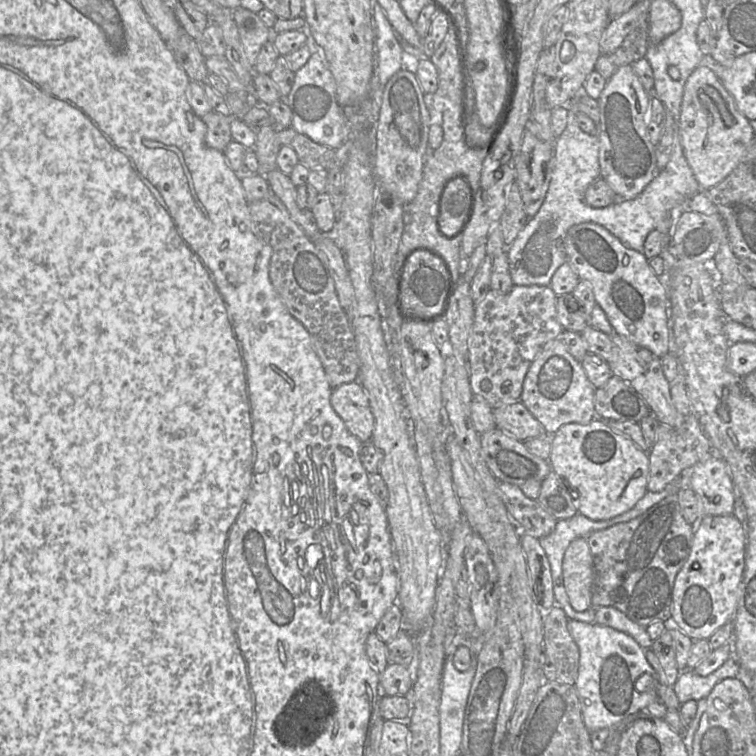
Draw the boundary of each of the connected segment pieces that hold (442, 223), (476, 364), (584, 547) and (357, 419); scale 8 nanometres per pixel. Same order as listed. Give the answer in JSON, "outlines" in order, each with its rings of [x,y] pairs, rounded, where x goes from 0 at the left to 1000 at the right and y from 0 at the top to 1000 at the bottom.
{"outlines":[[[[611,233],[598,235],[583,258],[579,302],[590,313],[612,307],[610,296],[619,272],[619,249],[614,237]]],[[[679,377],[671,388],[663,388],[648,382],[640,392],[640,394],[635,399],[631,399],[628,402],[626,430],[619,447],[620,504],[626,521],[628,524],[638,525],[651,541],[663,538],[669,534],[676,534],[688,529],[692,504],[702,479],[706,476],[706,474],[712,470],[712,467],[725,451],[737,447],[739,442],[745,438],[745,434],[737,422],[735,398],[737,390],[726,378]]],[[[763,712],[750,724],[743,741],[743,761],[755,803],[763,810],[780,806],[786,749],[775,712]]],[[[474,504],[440,513],[437,533],[466,575],[478,585],[491,583],[496,556],[485,520]]]]}

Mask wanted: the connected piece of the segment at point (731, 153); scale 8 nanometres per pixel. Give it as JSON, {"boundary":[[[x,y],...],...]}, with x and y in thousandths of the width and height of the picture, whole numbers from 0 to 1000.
{"boundary":[[[925,86],[907,106],[897,172],[907,213],[930,253],[954,242],[978,218],[999,180],[992,160],[976,147],[967,124],[934,86]]]}

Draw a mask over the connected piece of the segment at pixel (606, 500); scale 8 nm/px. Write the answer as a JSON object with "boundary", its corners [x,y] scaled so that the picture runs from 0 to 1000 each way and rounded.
{"boundary":[[[792,552],[778,561],[750,560],[729,575],[729,597],[725,606],[729,623],[750,640],[763,677],[784,689],[800,689],[836,673],[856,651],[858,627],[857,599],[847,594],[828,577],[811,570]]]}

